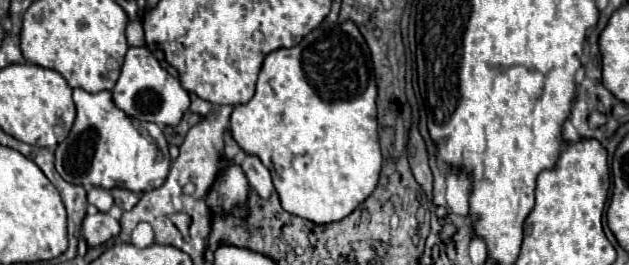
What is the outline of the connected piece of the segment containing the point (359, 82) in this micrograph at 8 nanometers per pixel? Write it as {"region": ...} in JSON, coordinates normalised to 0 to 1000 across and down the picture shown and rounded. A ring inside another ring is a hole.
{"region":[[[560,79],[534,87],[525,109],[506,102],[496,125],[490,125],[474,170],[467,170],[461,185],[442,185],[442,192],[432,192],[429,208],[423,208],[417,268],[410,283],[407,358],[394,389],[372,404],[372,419],[366,434],[366,502],[369,502],[369,525],[378,540],[378,555],[388,577],[410,592],[432,645],[432,675],[436,675],[436,706],[445,736],[445,766],[458,804],[474,811],[474,819],[490,826],[506,849],[518,849],[518,842],[531,842],[531,834],[541,834],[550,811],[556,811],[595,721],[595,706],[601,691],[601,660],[604,660],[604,630],[607,630],[607,577],[604,577],[604,540],[601,540],[598,396],[591,419],[591,381],[598,389],[598,313],[595,313],[591,223],[588,223],[585,170],[582,170],[576,125],[569,117],[569,102]]]}

